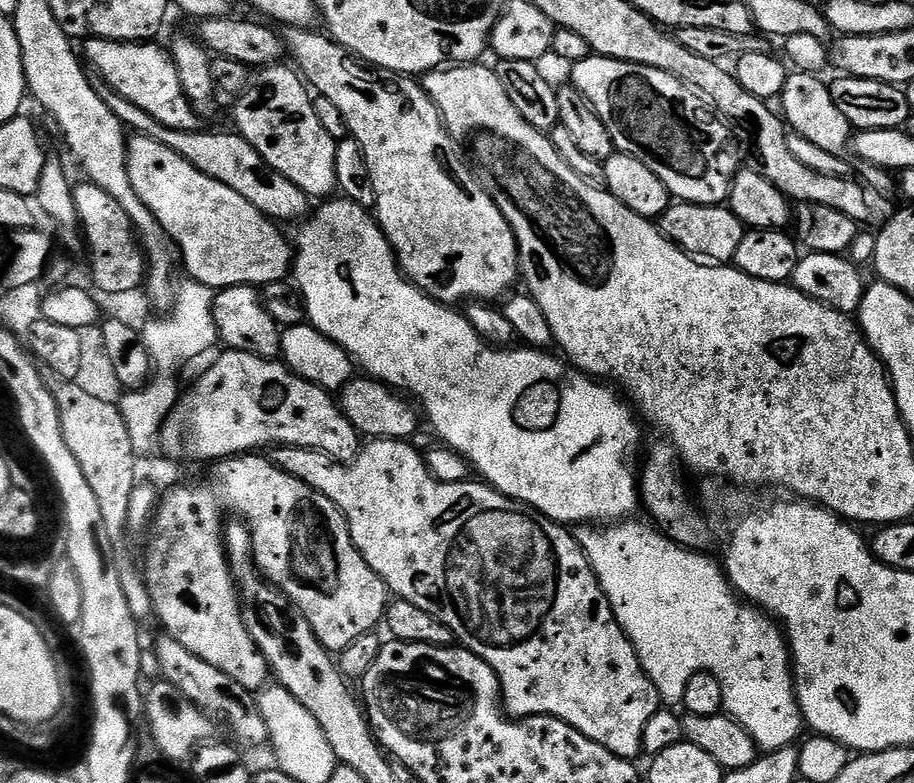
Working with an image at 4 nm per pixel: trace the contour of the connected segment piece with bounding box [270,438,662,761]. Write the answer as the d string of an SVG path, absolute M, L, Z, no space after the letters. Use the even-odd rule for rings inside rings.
M373 439L361 447L360 453L351 464L337 464L329 456L321 452L314 452L310 448L285 448L276 446L271 449L270 459L276 468L281 468L286 474L298 478L303 484L309 484L316 492L321 492L348 521L348 532L352 535L354 546L362 554L362 558L382 578L389 593L393 597L410 602L418 606L418 610L426 610L438 622L448 627L453 637L469 652L482 658L494 670L494 674L500 683L500 695L502 707L509 717L523 718L526 716L553 716L586 734L598 746L606 746L614 754L618 754L624 760L635 761L643 753L642 730L646 730L646 722L654 718L656 712L661 711L662 701L654 682L645 674L644 667L640 664L638 654L634 646L628 640L628 635L620 628L620 624L614 618L610 602L590 566L590 562L584 557L584 551L576 541L575 535L565 525L549 520L548 517L536 511L534 508L522 504L518 500L511 500L496 489L488 487L487 483L472 484L447 484L438 482L430 474L427 464L424 462L421 449L411 448L411 443L402 440Z

